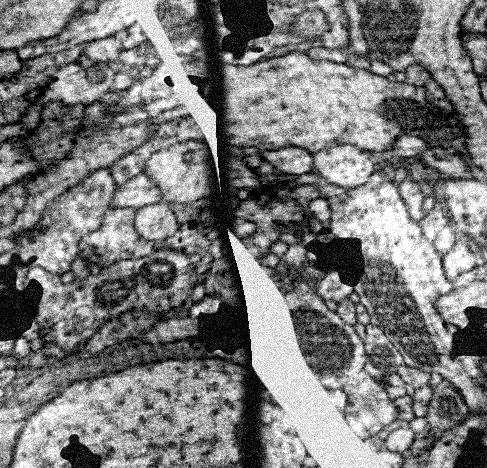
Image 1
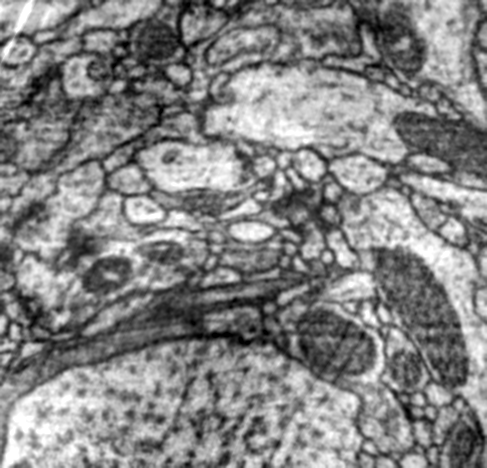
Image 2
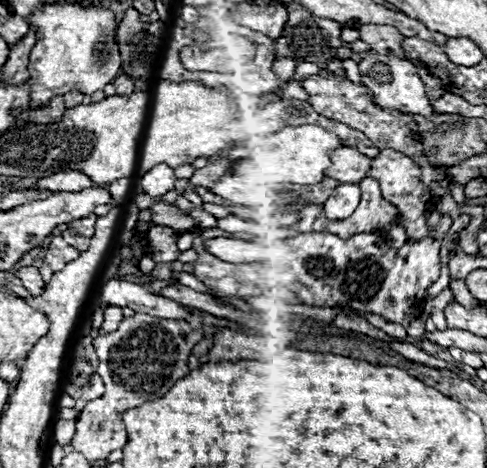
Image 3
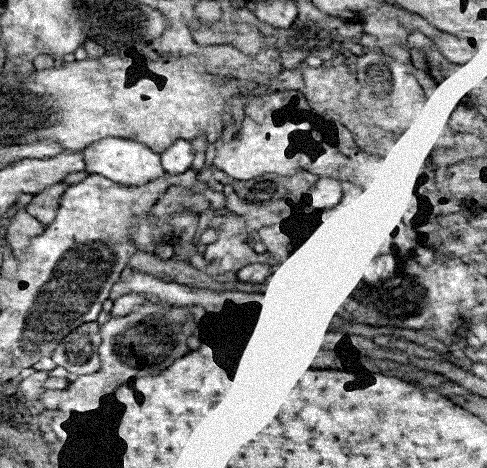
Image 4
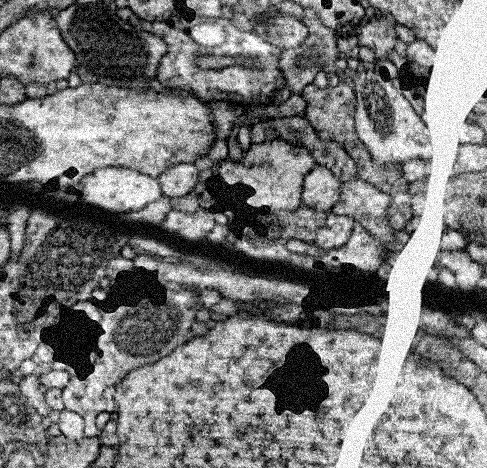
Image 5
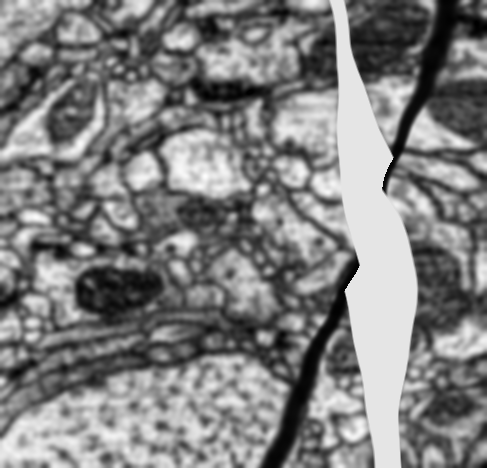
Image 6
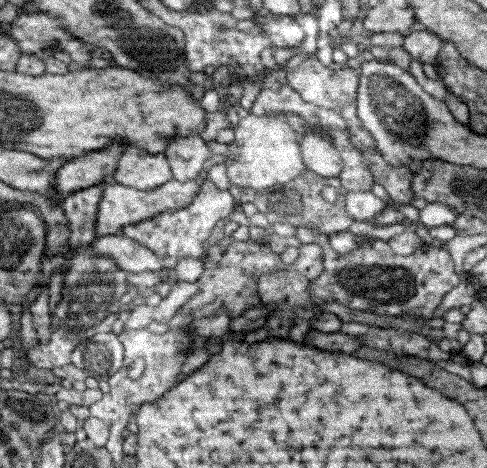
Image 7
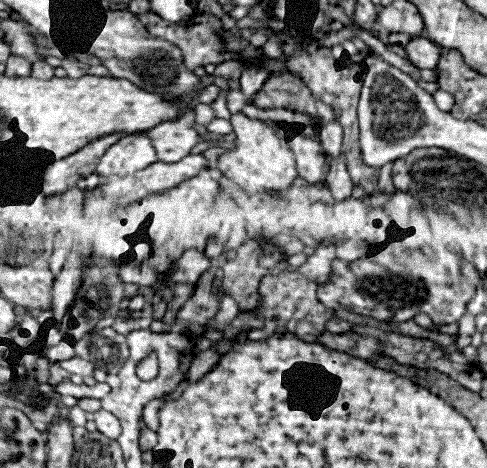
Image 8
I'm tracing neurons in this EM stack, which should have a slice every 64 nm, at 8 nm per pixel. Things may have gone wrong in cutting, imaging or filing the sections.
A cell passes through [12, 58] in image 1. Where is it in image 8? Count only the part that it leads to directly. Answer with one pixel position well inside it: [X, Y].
[424, 54]

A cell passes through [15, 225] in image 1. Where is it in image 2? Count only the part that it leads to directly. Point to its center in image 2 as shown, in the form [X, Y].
[100, 126]

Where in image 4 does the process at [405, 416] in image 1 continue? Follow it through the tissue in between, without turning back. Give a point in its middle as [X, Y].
[51, 398]

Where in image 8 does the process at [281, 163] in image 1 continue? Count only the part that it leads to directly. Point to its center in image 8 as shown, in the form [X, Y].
[175, 138]

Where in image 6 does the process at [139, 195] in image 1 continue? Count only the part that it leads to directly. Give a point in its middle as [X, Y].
[142, 173]

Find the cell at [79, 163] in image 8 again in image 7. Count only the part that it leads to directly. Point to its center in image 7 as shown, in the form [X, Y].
[79, 174]

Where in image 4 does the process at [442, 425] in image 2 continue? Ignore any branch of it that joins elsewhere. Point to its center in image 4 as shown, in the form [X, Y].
[30, 386]

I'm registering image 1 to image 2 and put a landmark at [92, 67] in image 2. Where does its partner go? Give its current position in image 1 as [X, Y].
[91, 76]

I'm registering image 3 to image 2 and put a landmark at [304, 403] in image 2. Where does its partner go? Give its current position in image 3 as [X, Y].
[173, 428]

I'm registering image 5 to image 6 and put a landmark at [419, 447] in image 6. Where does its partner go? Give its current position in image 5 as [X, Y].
[34, 445]

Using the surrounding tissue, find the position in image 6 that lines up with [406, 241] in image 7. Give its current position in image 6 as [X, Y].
[80, 247]

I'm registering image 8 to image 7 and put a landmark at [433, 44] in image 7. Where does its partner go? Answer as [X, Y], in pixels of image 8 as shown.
[437, 53]

